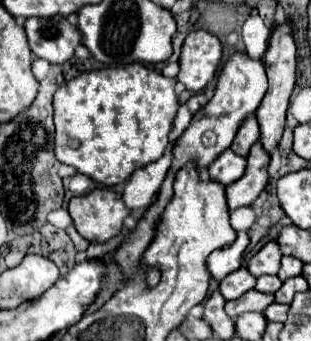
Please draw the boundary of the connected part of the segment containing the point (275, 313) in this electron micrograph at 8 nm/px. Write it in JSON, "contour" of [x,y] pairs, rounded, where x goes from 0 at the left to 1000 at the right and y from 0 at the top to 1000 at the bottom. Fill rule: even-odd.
{"contour":[[[878,886],[878,891],[865,891],[865,897],[852,903],[846,927],[852,927],[859,938],[871,938],[871,944],[910,944],[910,938],[923,933],[923,903],[929,903],[929,897],[916,897],[916,891]]]}

